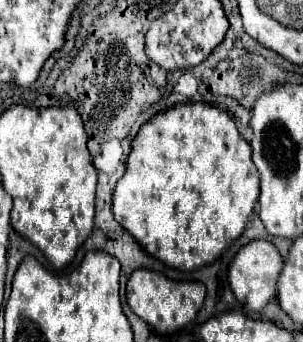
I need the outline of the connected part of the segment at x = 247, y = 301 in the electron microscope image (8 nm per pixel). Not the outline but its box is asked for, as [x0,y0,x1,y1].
[229,240,283,312]

